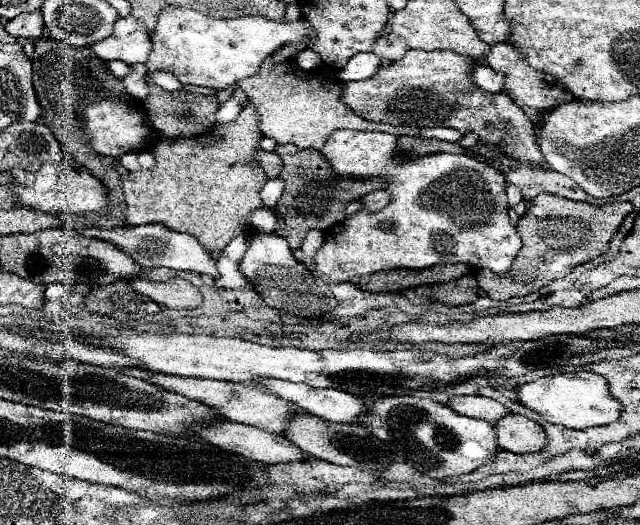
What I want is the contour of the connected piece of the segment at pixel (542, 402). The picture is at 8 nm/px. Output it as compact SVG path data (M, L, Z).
M578 371L578 373L556 373L540 377L532 383L516 385L518 403L532 409L544 421L562 425L566 429L588 429L596 425L610 425L620 417L622 405L608 393L606 379L596 373Z

